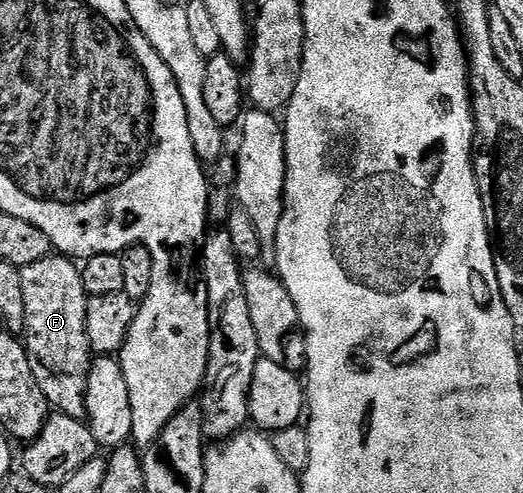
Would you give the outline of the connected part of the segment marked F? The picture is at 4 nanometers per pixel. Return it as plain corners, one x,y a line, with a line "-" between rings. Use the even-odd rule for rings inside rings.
60,253
49,255
43,261
35,261
21,268
23,277
23,299
25,301
25,326
23,342
35,366
35,381
39,381
39,389
43,389
43,397
47,397
53,411
67,413
67,417
86,418
87,381
93,368
95,358
89,338
87,337
87,301
89,296
83,289
81,267
72,258

